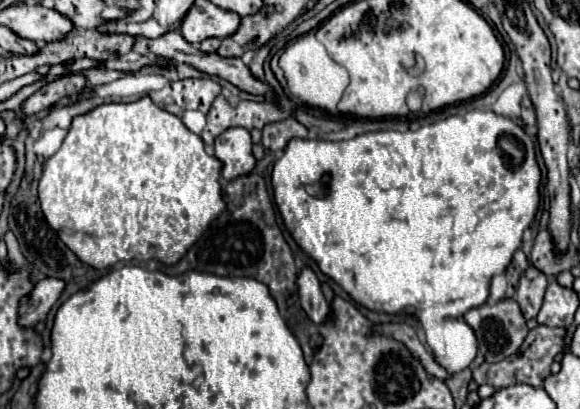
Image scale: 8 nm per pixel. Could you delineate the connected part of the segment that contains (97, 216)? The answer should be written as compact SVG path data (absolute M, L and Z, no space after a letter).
M144 96L130 104L102 104L88 114L76 116L62 148L46 160L38 182L38 198L50 228L84 264L102 270L116 262L158 260L170 266L226 210L220 170L222 162L206 154L198 134L190 132L178 116Z

